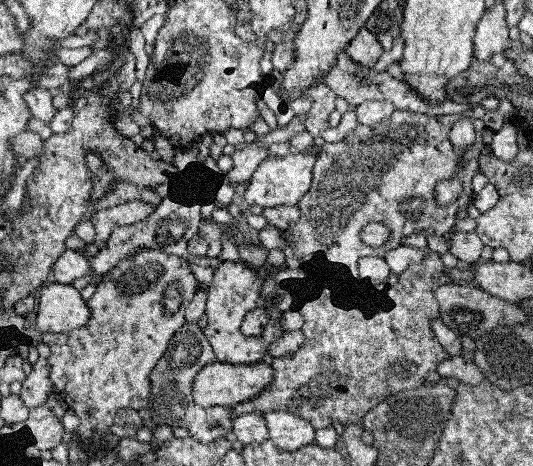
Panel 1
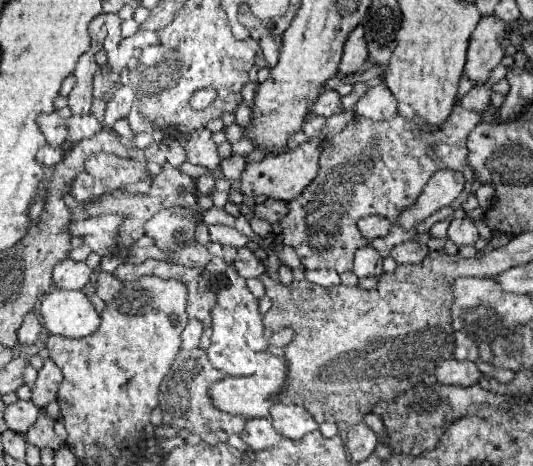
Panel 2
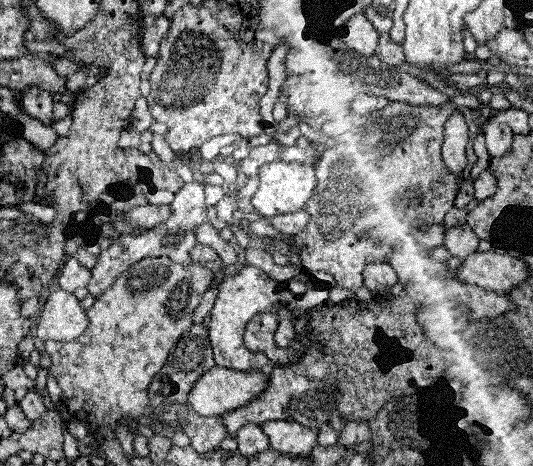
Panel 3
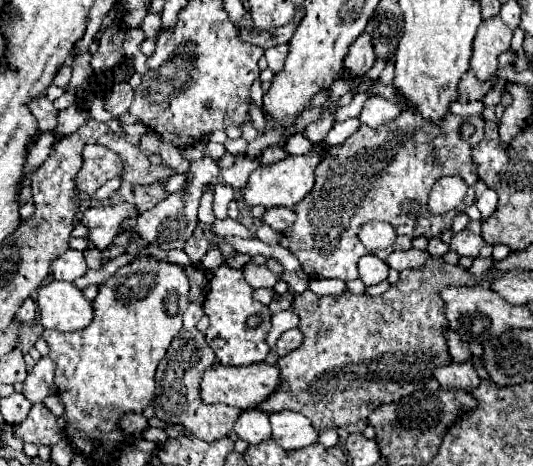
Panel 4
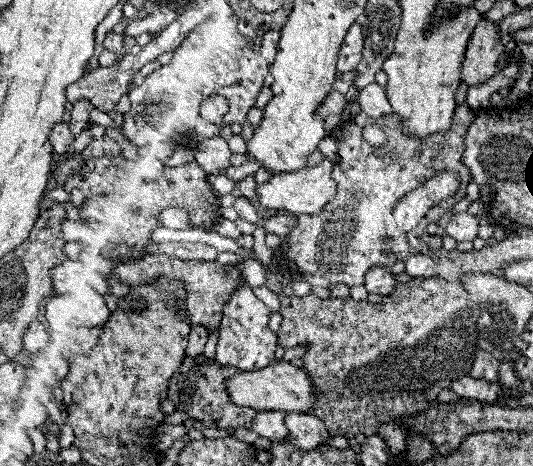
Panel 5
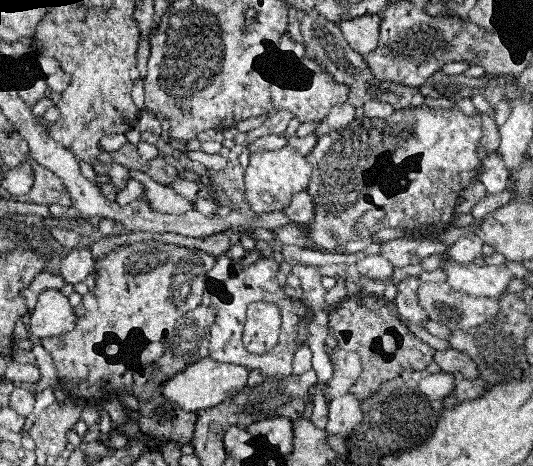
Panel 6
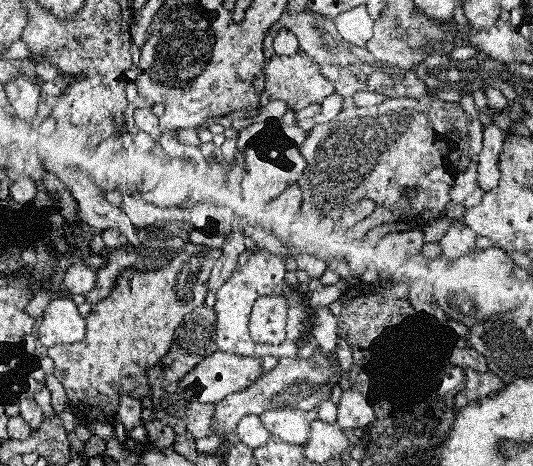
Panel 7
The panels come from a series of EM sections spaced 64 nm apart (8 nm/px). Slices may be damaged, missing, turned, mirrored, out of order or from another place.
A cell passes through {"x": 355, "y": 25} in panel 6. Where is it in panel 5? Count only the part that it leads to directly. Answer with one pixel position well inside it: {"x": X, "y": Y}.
{"x": 351, "y": 49}

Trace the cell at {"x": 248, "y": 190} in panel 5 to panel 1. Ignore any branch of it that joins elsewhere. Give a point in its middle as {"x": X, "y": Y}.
{"x": 246, "y": 161}

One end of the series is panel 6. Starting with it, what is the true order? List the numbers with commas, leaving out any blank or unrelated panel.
6, 7, 3, 1, 4, 2, 5

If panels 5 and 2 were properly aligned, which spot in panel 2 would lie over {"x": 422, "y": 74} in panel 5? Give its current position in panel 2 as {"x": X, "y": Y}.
{"x": 424, "y": 78}

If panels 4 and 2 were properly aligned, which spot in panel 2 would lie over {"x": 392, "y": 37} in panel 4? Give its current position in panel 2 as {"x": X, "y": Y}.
{"x": 389, "y": 28}

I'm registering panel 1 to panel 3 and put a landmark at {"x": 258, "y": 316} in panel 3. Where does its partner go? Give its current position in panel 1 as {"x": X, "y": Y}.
{"x": 254, "y": 308}

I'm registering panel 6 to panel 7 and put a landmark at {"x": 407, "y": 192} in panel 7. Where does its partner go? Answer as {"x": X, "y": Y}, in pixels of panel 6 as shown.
{"x": 413, "y": 203}

